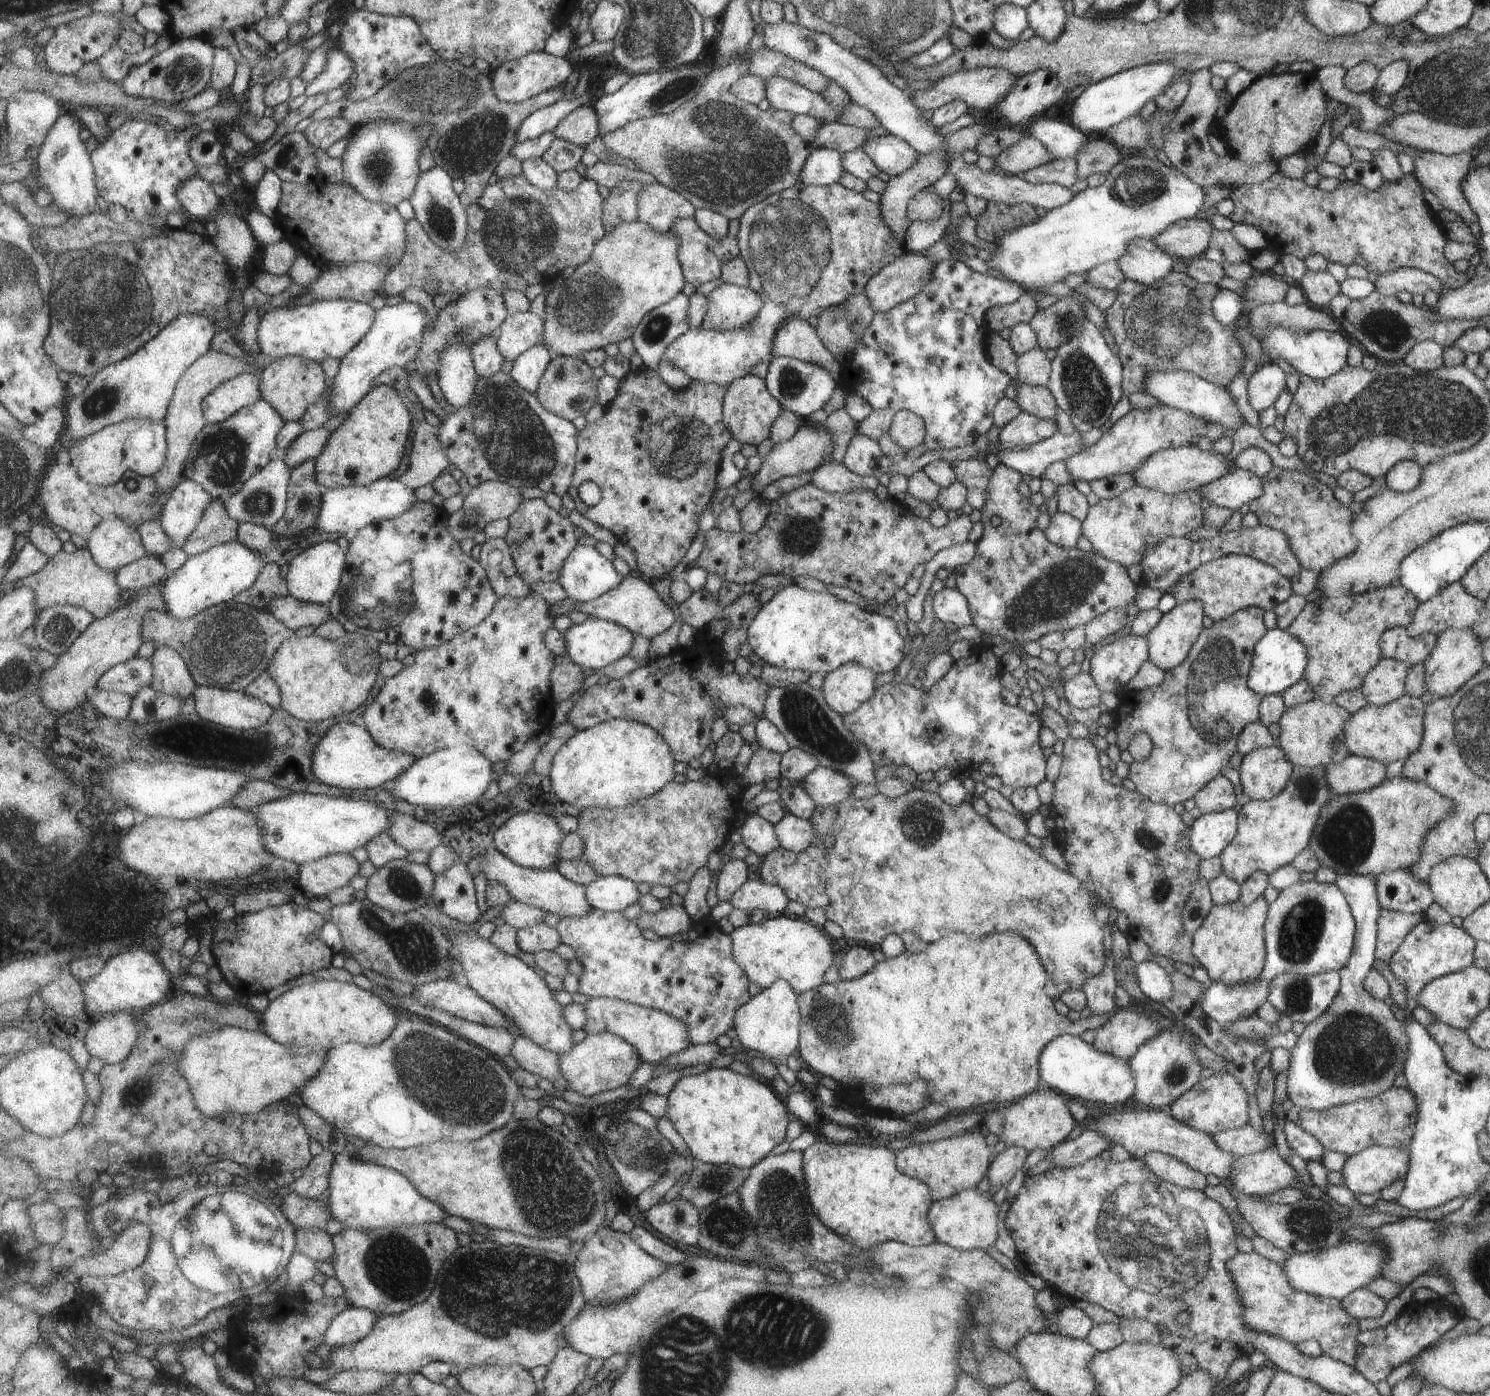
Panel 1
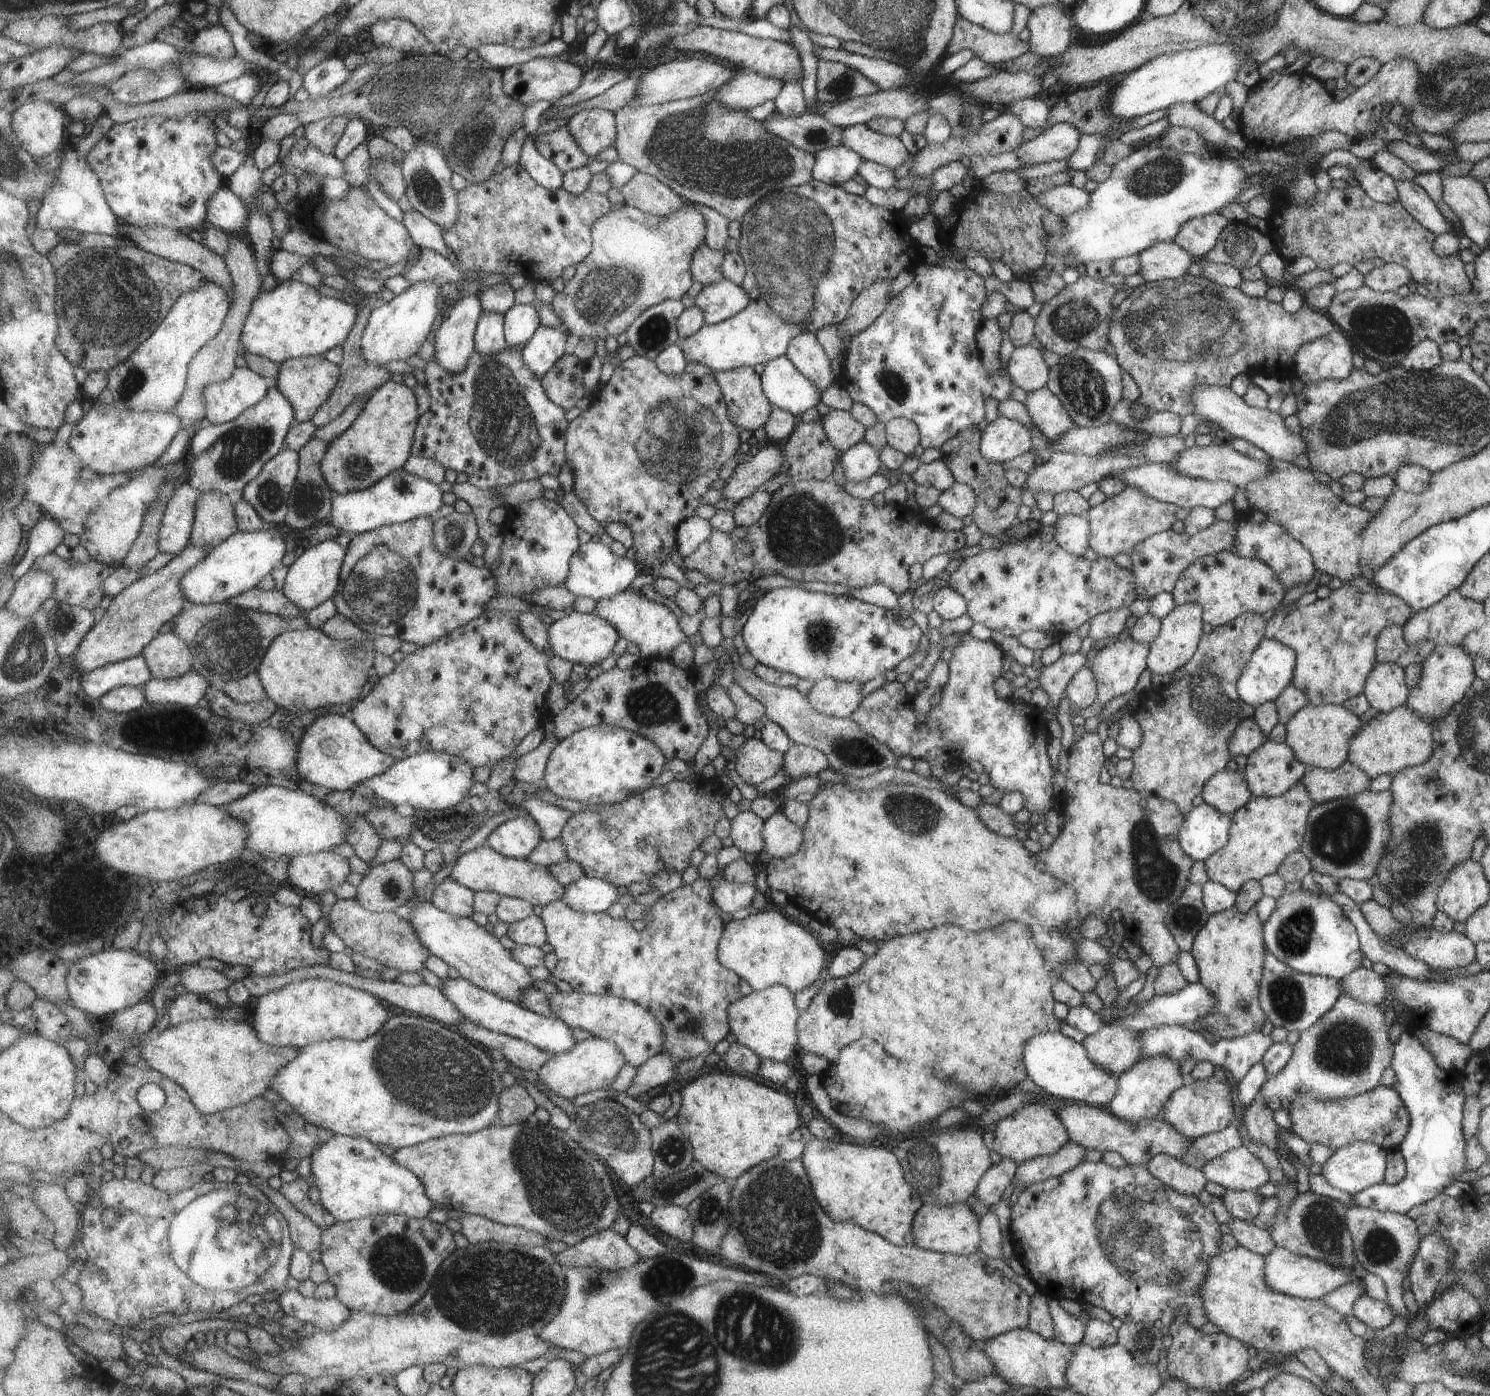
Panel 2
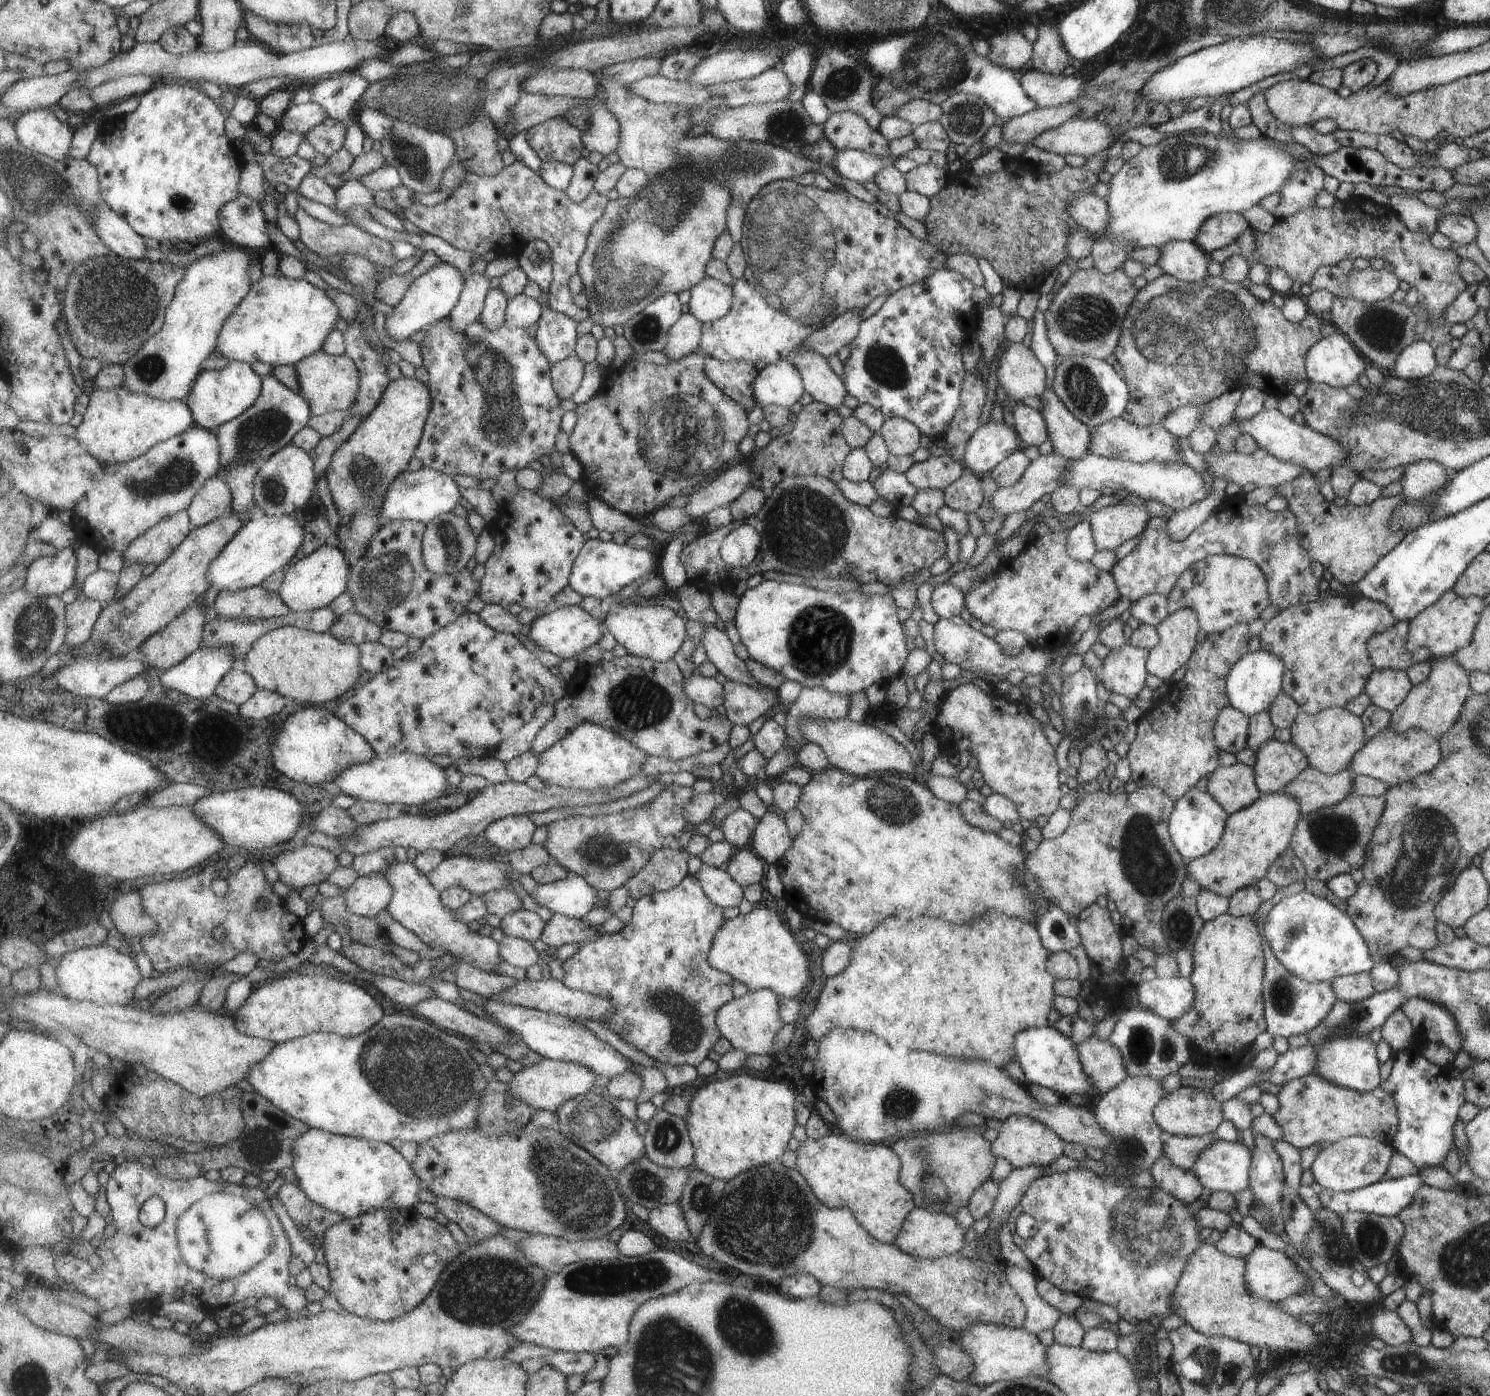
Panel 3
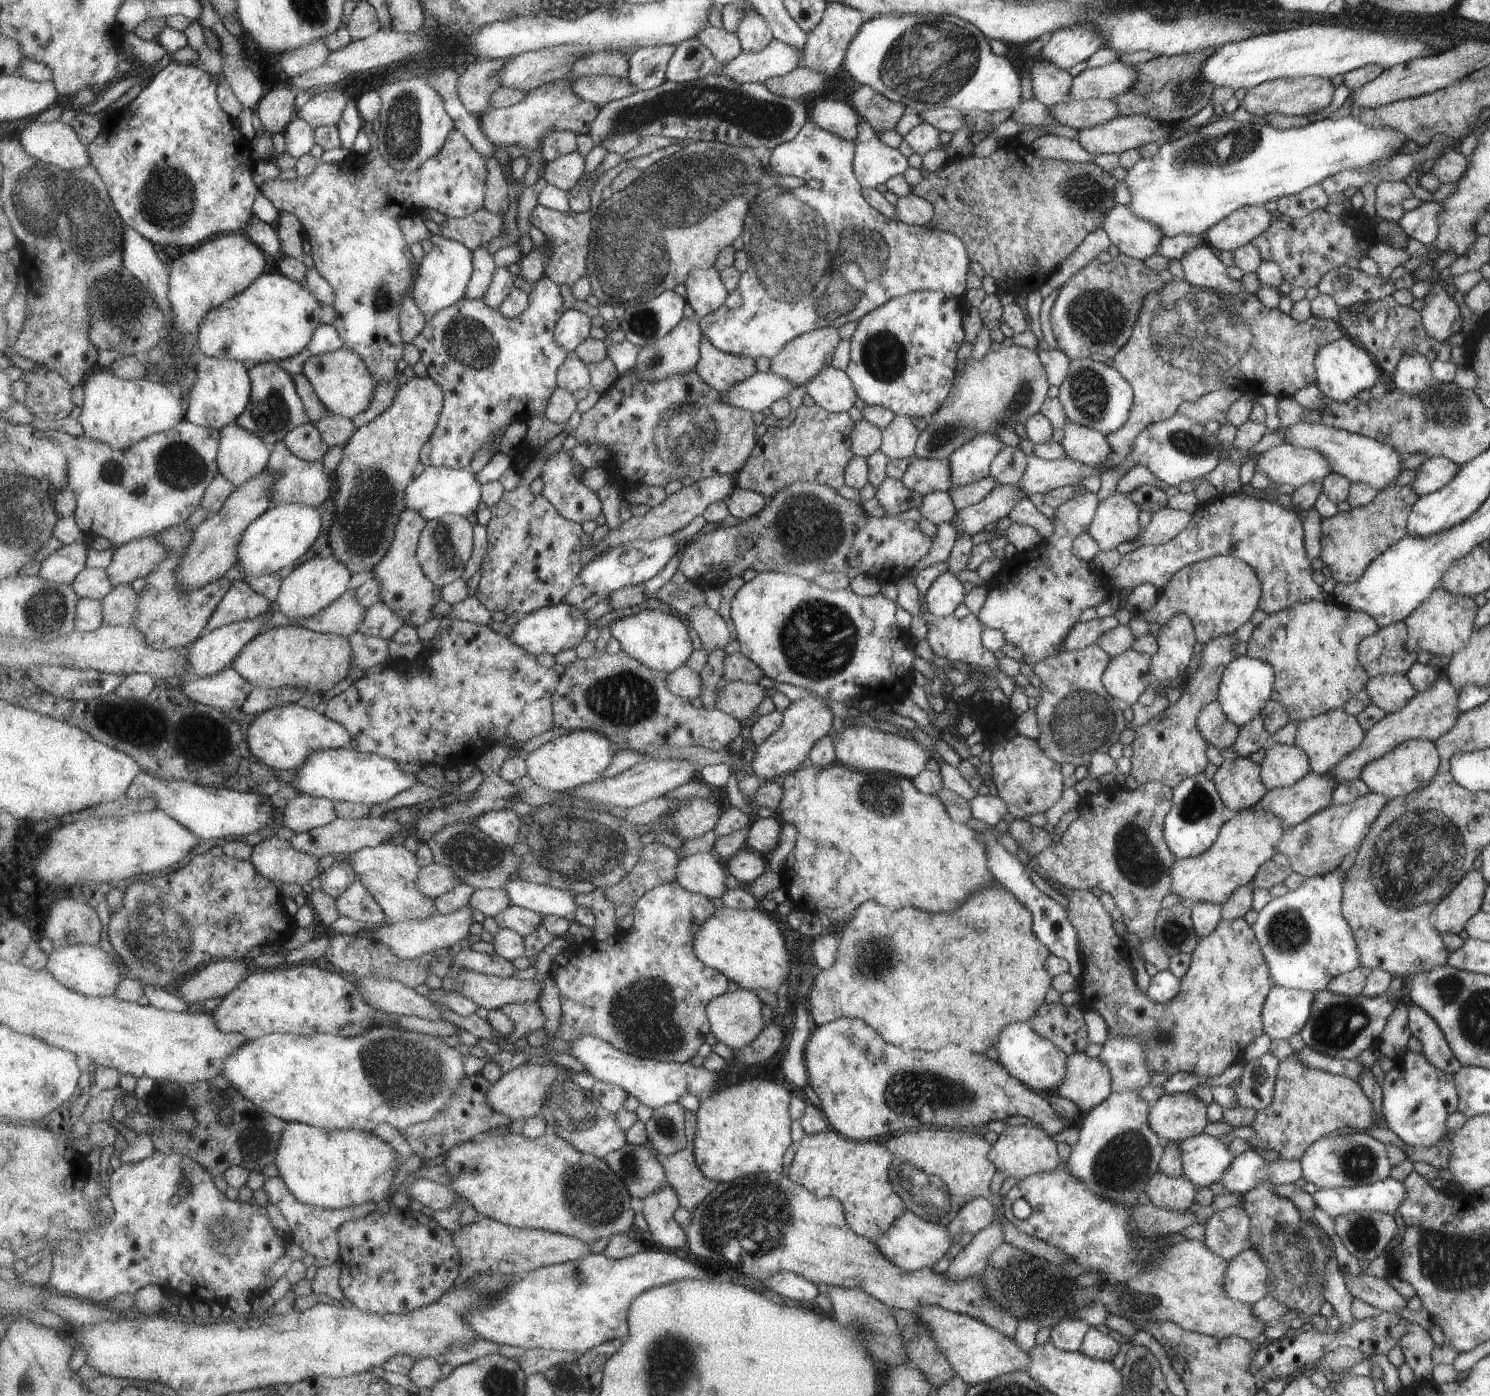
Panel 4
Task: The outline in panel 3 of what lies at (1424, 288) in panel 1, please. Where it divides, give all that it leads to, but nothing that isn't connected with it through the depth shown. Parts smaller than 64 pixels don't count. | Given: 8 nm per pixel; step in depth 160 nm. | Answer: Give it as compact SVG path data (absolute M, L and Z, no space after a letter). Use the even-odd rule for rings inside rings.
M1334 265L1315 270L1308 285L1312 292L1325 290L1335 298L1353 298L1371 304L1390 298L1398 290L1399 282L1396 272L1372 270L1370 267L1343 272Z

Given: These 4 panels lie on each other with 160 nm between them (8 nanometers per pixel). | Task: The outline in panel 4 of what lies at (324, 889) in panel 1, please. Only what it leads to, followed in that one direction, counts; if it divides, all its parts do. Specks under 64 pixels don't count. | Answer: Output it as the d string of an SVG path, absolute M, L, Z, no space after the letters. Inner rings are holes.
M276 836L254 846L251 862L258 868L259 874L276 884L294 882L300 886L309 884L315 876L319 877L319 857L300 851L291 841Z

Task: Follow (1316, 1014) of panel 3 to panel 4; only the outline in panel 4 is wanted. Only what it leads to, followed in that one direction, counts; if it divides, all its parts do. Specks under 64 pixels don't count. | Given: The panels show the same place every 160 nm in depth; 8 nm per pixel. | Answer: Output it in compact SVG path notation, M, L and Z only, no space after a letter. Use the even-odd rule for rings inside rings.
M1273 986L1262 1006L1262 1029L1270 1041L1297 1034L1310 1018L1313 993Z

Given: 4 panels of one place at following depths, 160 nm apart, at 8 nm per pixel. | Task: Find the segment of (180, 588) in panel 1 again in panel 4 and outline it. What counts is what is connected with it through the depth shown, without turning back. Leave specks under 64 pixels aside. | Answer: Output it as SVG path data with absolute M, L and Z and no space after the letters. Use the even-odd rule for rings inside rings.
M298 503L275 506L257 518L243 534L238 549L237 563L248 581L259 576L273 575L286 566L298 565L322 534L323 511Z

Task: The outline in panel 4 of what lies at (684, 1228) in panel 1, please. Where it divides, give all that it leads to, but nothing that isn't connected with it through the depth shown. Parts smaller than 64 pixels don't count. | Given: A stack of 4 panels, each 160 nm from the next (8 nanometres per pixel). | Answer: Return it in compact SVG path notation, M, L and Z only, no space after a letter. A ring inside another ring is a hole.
M668 1181L659 1192L643 1198L638 1205L648 1223L651 1238L659 1248L678 1252L688 1245L686 1230L675 1220L675 1212L681 1206L677 1190Z

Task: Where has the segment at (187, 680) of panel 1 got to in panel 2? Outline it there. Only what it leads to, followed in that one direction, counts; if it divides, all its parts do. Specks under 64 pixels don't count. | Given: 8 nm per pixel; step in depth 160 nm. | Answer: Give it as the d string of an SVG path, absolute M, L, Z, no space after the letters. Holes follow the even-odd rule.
M173 631L157 635L142 652L153 678L174 679L194 668L190 646Z

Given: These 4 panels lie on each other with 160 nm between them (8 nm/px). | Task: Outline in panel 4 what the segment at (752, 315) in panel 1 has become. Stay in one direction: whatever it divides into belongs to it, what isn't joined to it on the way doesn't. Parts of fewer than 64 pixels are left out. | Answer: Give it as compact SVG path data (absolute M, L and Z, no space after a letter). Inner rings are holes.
M693 268L684 283L686 300L695 313L695 318L716 312L727 301L729 293L721 272L714 268Z

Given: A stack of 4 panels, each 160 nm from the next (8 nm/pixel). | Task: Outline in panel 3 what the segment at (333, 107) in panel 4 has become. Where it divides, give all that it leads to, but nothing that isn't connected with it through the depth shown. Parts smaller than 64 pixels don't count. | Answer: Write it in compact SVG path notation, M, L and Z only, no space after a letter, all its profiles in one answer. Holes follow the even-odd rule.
M313 100L309 103L293 105L278 122L278 127L306 136L315 126L319 126L329 117L327 110Z

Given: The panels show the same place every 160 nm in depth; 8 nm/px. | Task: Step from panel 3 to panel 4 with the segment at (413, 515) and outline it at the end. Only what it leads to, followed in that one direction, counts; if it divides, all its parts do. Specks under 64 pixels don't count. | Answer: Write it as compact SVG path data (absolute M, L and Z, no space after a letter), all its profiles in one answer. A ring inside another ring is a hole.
M445 466L427 467L413 480L405 494L406 508L423 514L423 518L431 521L444 515L455 514L467 517L477 514L481 502L481 485L475 478L476 474L469 469L453 469Z

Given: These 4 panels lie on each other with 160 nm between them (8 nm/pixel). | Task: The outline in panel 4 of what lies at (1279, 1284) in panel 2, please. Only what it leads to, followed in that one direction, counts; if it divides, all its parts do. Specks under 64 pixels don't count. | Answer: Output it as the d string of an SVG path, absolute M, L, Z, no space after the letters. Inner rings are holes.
M1246 1249L1238 1256L1227 1260L1227 1269L1223 1272L1223 1292L1227 1298L1251 1305L1265 1297L1269 1280L1271 1273L1263 1264L1263 1259L1259 1258L1255 1250Z

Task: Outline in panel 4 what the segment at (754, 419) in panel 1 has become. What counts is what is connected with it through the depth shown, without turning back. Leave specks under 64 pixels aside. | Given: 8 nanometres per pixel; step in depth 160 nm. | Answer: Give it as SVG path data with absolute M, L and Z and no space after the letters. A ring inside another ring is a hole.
M703 334L701 361L696 371L709 386L720 393L731 390L735 384L757 373L755 358L719 350L707 334Z

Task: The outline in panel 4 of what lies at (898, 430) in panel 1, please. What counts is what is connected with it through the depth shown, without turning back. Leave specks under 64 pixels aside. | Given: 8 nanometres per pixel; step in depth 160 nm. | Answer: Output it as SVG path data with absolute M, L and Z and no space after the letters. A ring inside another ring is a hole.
M895 415L893 420L881 431L879 451L888 460L907 460L914 457L918 432L911 422L911 418Z

